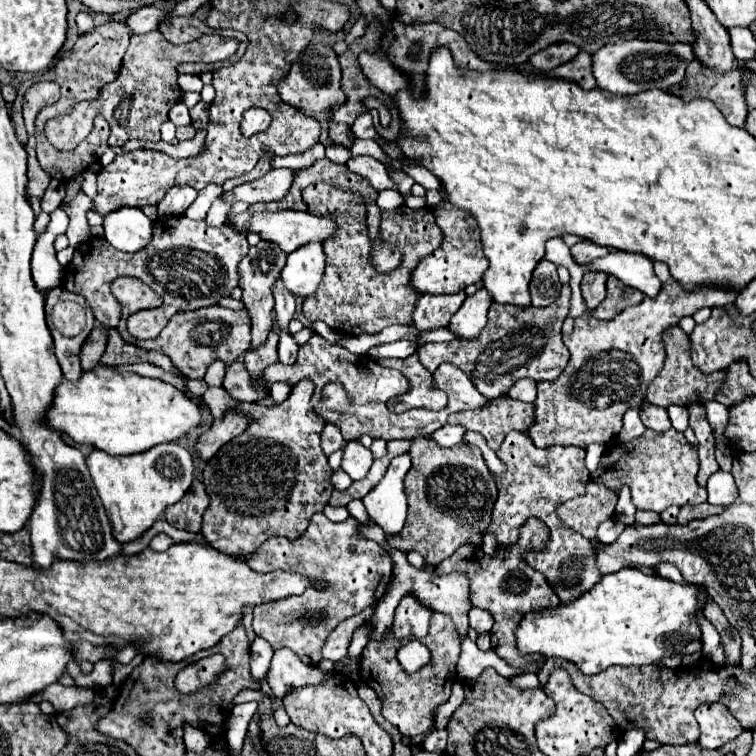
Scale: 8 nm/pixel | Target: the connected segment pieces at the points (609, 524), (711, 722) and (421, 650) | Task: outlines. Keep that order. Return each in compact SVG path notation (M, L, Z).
M612 518L612 520L606 520L598 526L598 534L596 534L596 540L604 542L604 544L612 544L624 530L624 522L620 522L618 518Z
M702 704L696 708L694 714L702 730L698 742L706 750L716 750L744 732L740 722L730 714L724 704Z
M417 639L409 641L397 652L398 662L406 672L420 670L424 664L428 664L430 658L431 653L427 646Z

